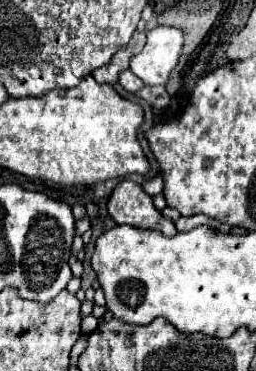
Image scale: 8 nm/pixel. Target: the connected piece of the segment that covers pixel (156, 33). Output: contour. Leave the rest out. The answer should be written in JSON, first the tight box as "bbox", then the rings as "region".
{"bbox":[131,27,183,85],"region":[[[155,27],[147,31],[147,43],[141,53],[133,55],[131,71],[145,85],[165,85],[171,69],[177,65],[183,49],[183,31],[175,27]]]}

